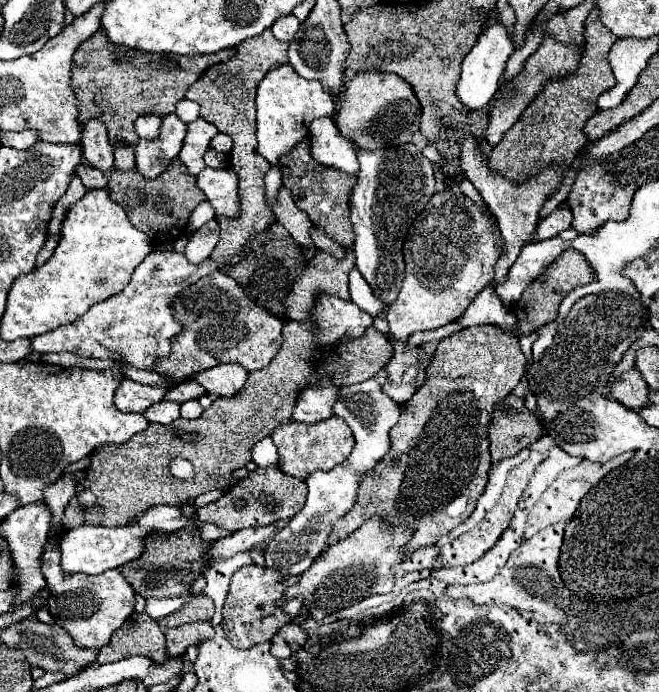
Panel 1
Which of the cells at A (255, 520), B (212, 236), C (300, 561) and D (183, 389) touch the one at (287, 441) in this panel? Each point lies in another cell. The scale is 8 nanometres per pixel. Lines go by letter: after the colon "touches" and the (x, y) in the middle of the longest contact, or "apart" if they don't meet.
A: touches (290, 475)
B: apart
C: touches (348, 455)
D: apart

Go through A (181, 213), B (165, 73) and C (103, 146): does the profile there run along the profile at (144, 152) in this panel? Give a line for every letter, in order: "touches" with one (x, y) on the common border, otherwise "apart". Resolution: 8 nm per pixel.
A: touches (160, 173)
B: touches (133, 154)
C: apart

